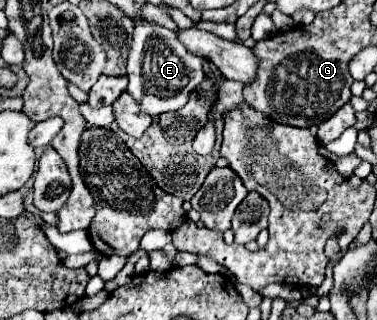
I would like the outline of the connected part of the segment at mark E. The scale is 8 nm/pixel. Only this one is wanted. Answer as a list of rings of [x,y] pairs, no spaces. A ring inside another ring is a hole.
[[[137,19],[135,39],[127,61],[127,93],[139,103],[143,113],[157,117],[183,107],[183,103],[187,103],[189,91],[193,91],[203,81],[203,75],[203,59],[191,55],[183,43],[175,39],[173,31]]]

